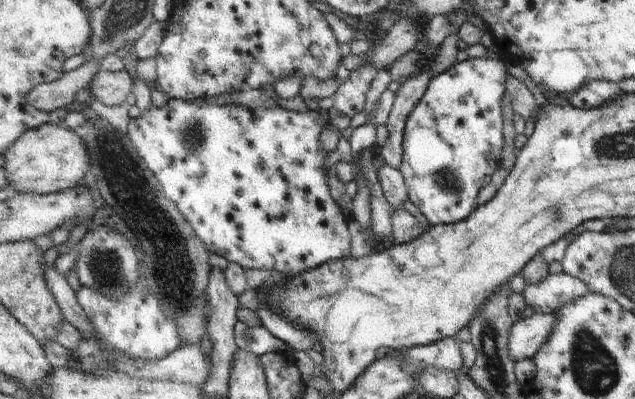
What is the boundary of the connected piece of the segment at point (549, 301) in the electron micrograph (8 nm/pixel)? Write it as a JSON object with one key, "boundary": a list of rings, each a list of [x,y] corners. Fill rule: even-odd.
{"boundary":[[[564,272],[556,274],[546,274],[544,280],[538,284],[526,283],[522,288],[522,298],[524,304],[533,310],[542,314],[556,312],[562,304],[574,302],[576,298],[588,294],[589,290],[586,284]]]}

